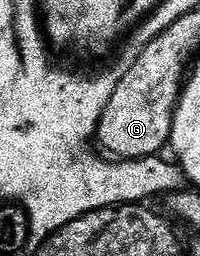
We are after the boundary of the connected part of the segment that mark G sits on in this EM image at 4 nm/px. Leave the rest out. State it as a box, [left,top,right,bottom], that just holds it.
[95,35,183,161]

